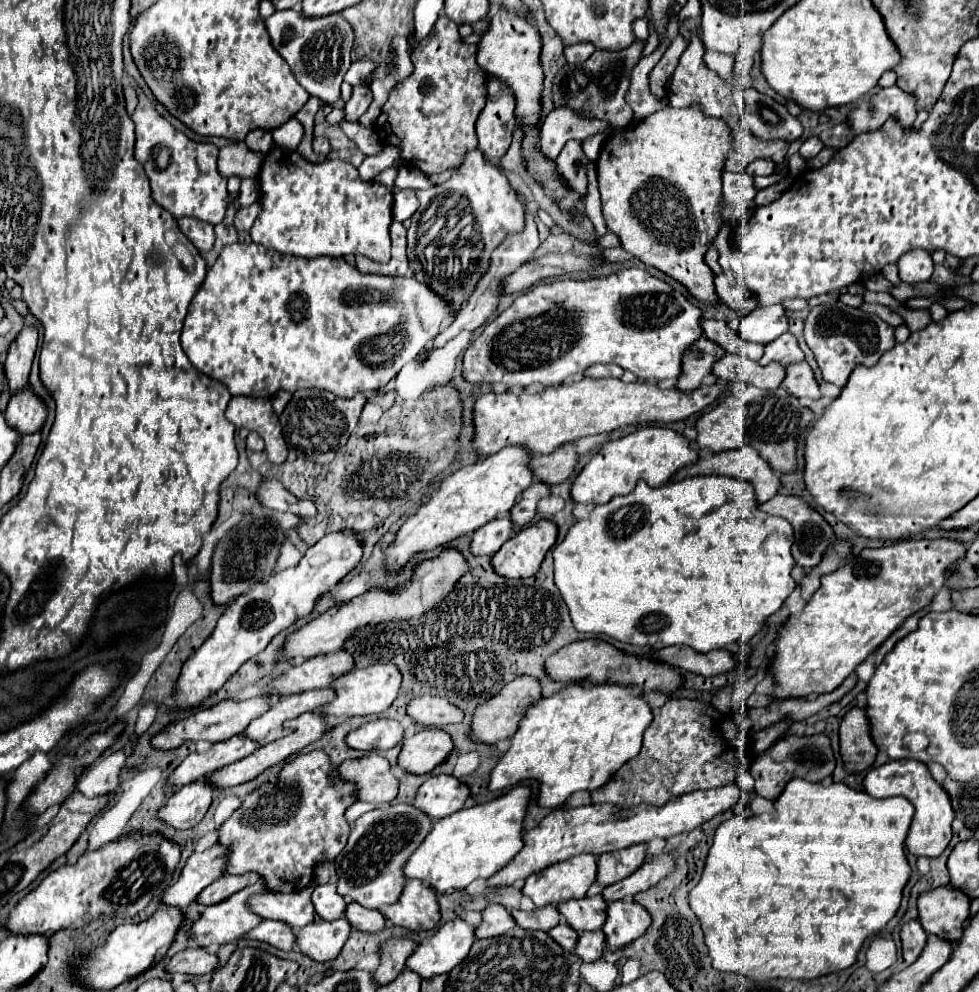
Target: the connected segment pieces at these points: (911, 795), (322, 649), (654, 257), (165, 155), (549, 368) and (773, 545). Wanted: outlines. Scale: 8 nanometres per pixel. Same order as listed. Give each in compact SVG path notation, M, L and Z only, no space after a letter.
M894 760L888 762L884 766L872 768L868 770L866 778L864 778L864 790L872 796L872 798L890 798L890 796L904 796L912 802L912 806L916 808L914 812L914 820L906 838L906 848L910 854L914 856L928 856L928 858L938 858L950 838L952 838L952 820L954 820L954 812L948 800L948 794L944 792L944 788L930 776L926 764L916 762L916 760Z
M444 550L438 558L434 560L424 560L416 572L414 572L414 580L404 588L402 594L392 594L386 590L370 590L362 596L356 596L354 600L338 606L332 606L330 610L326 610L324 614L320 614L318 618L310 620L308 624L304 624L302 628L294 630L292 634L288 634L278 660L308 660L314 658L318 654L328 654L328 652L336 652L342 648L344 640L358 628L362 628L364 624L378 624L378 622L388 622L394 618L410 618L410 616L422 616L426 610L434 608L452 588L454 584L468 572L468 562L464 560L464 556L458 550Z
M666 106L658 112L654 112L652 116L648 116L642 124L634 126L632 130L622 130L618 134L612 134L602 152L600 152L600 158L596 162L596 170L598 170L598 184L600 184L600 196L602 196L602 214L604 214L604 220L606 220L606 226L610 232L614 232L620 242L622 242L622 248L626 252L630 252L632 256L636 256L638 260L642 260L644 264L648 266L654 266L656 270L664 272L666 276L674 278L676 282L680 282L682 286L688 288L688 292L708 304L708 306L718 306L720 304L720 298L716 294L716 288L714 288L714 274L712 270L704 264L704 254L706 250L710 248L714 236L718 234L720 230L720 216L718 216L718 210L720 210L720 204L722 204L722 168L724 168L724 160L728 156L728 152L732 150L732 132L728 128L728 124L724 124L724 120L718 120L718 118L710 118L706 114L700 112L698 106L692 106L692 108L672 108L672 106Z
M138 90L138 106L132 114L136 126L134 156L144 166L150 180L152 198L174 218L194 216L208 224L222 222L226 214L226 178L216 170L218 148L210 142L192 142L182 132L176 132L150 104L150 100Z
M628 268L606 278L540 282L520 294L514 304L494 318L468 346L462 358L462 378L472 384L504 382L506 386L522 388L528 388L530 384L558 386L568 376L584 372L592 364L612 362L630 370L640 380L660 382L680 376L682 352L700 336L700 310L646 270Z
M694 476L680 482L668 482L660 488L650 488L646 482L640 482L634 492L626 496L616 496L604 506L596 506L588 518L578 520L566 534L564 542L554 548L554 584L566 602L572 624L578 632L590 634L606 634L614 640L628 642L634 646L690 646L696 652L718 650L736 640L750 640L766 622L770 614L774 614L784 600L796 588L790 572L794 568L794 558L790 554L790 546L794 540L792 526L784 518L774 518L758 510L758 502L754 498L754 490L750 484L740 482L736 478L726 476Z

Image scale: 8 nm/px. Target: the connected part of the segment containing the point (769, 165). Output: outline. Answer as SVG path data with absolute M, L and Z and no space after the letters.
M760 158L760 160L754 160L748 168L746 168L746 174L748 176L770 176L772 172L776 170L776 164L768 158Z

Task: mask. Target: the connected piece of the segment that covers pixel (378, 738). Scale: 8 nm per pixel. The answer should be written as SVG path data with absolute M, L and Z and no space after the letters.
M376 718L356 730L352 730L344 742L348 748L354 750L390 750L394 748L400 740L402 740L402 732L404 728L400 726L400 722L396 720L388 720L388 718Z

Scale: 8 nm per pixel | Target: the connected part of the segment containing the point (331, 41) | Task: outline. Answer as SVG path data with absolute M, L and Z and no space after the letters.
M282 10L266 18L264 24L274 50L288 62L298 84L304 86L310 96L316 96L326 104L334 104L340 98L340 84L350 68L350 52L354 44L352 26L342 18L342 14L304 18L296 10Z

